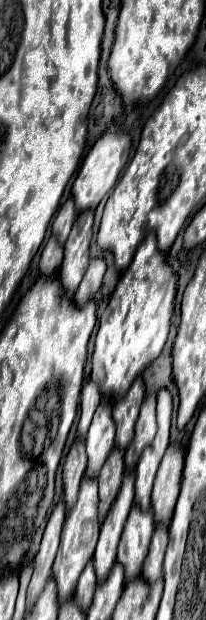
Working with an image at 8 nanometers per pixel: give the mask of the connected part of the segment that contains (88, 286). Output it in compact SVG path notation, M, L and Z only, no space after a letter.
M93 259L89 263L89 269L75 293L75 305L83 307L89 299L95 297L95 293L101 289L101 281L105 275L105 261L103 259Z

